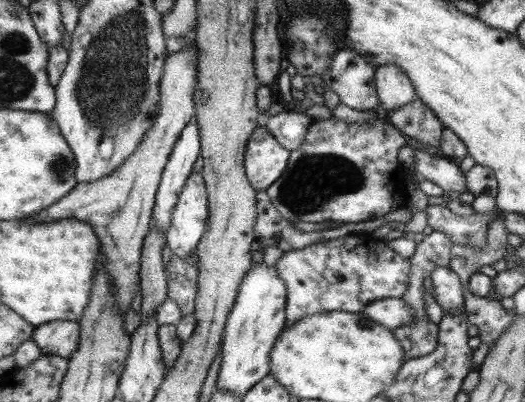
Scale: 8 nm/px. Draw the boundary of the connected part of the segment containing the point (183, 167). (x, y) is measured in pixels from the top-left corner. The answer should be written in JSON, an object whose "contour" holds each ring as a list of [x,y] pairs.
{"contour":[[[192,117],[173,144],[172,151],[162,170],[151,210],[154,229],[164,233],[164,236],[168,231],[170,217],[178,201],[178,194],[192,173],[192,166],[196,158],[200,155],[199,146],[198,127]]]}

